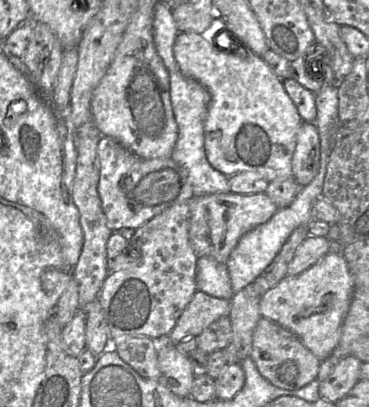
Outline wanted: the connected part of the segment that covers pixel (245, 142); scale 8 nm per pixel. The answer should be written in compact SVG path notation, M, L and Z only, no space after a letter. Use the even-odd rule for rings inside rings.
M179 33L173 52L181 73L199 82L210 94L204 151L212 167L227 177L251 172L268 182L292 178L292 156L303 121L283 81L263 58L258 73L248 70L248 66L240 65L240 58L247 54L216 34L208 42L198 33Z

